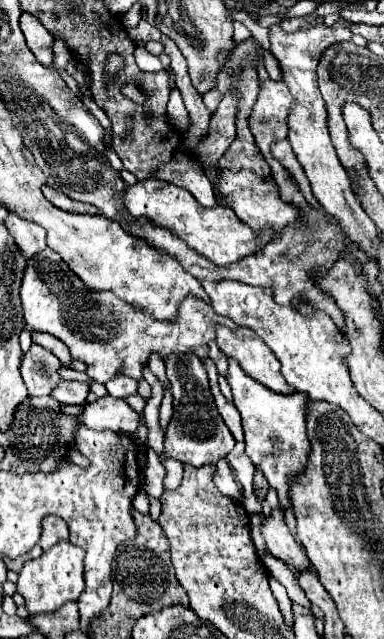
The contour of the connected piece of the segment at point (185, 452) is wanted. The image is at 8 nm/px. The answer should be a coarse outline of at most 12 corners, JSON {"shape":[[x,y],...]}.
{"shape":[[168,356],[176,414],[162,458],[216,464],[236,440],[204,364]]}

